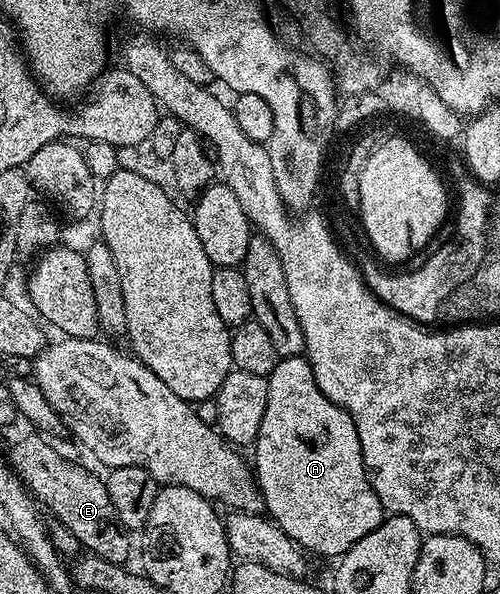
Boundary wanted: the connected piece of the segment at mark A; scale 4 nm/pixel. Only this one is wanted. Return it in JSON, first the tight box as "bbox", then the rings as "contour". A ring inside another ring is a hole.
{"bbox":[255,357,383,559],"contour":[[[308,357],[280,359],[277,367],[269,373],[268,380],[267,412],[263,412],[263,424],[259,424],[255,443],[255,477],[265,501],[265,510],[277,527],[302,551],[336,559],[363,540],[367,532],[379,528],[383,517],[381,501],[379,496],[375,496],[365,470],[359,432],[349,413],[323,396]]]}

